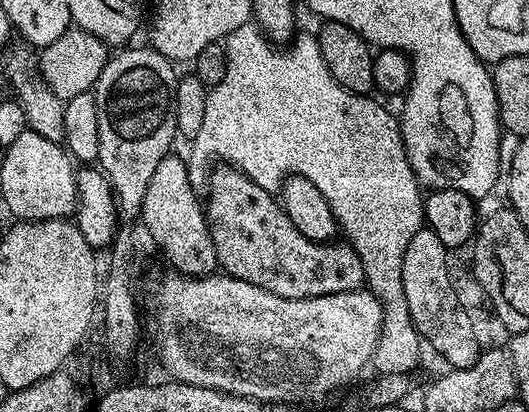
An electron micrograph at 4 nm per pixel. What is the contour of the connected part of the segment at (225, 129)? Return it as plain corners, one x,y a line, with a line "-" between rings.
248,22
239,26
234,32
230,33
223,40
225,46
225,73
223,74
223,82
212,85
208,89
206,98
206,110
204,111
203,126
200,127
196,137
191,140
193,153
187,156
189,165
189,177
194,186
201,186
206,183
207,177
214,167
215,162
222,165
237,168
243,174
247,174
247,178
251,178
251,182
255,182
259,186
263,186
263,190
276,193
282,187
283,178
286,176
302,176
307,178
307,182
312,182
315,190
319,190
319,194
323,194
323,198
327,198
327,206
331,206
331,210
337,219
337,227
343,233
344,239
350,248
355,250
355,254
359,254
359,258
363,262
363,270
368,287
374,296
383,298
381,300
381,309
383,310
383,322
381,323
381,333
379,334
379,342
377,348
373,352
371,361
372,367
380,373
387,374
405,374
415,373
417,363
421,360
421,346
423,347
423,339
412,324
411,314
408,312
407,298
404,297
403,278
401,271
403,270
403,256
407,253
407,246
410,245
411,238
414,238
417,231
425,224
425,206
423,203
423,188
417,183
417,175
411,170
411,162
407,158
407,150
403,146
403,138
401,137
401,125
398,117
393,116
380,104
377,100
371,99
368,95
361,95
346,90
343,86
339,86
339,82
335,82
335,78
331,78
331,70
327,70
327,62
323,62
323,54
319,50
319,42
316,35
300,36
300,34
292,37
290,46
286,52
277,52
277,48
270,40
266,33
257,27
256,23

